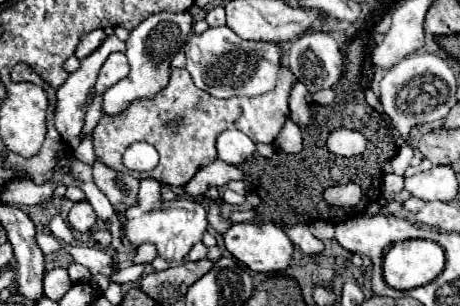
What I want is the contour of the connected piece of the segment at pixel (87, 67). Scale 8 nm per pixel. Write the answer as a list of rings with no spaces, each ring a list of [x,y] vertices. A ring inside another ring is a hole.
[[[107,36],[107,40],[103,42],[103,46],[99,46],[99,50],[95,50],[95,54],[89,54],[87,58],[81,60],[81,68],[73,74],[69,74],[69,78],[65,80],[65,84],[57,90],[57,104],[55,104],[55,128],[59,130],[59,134],[63,136],[63,140],[71,142],[75,148],[79,146],[79,134],[83,128],[83,118],[87,108],[93,102],[93,92],[95,92],[95,80],[99,74],[99,68],[103,66],[105,58],[113,52],[125,52],[125,44],[113,36]]]

